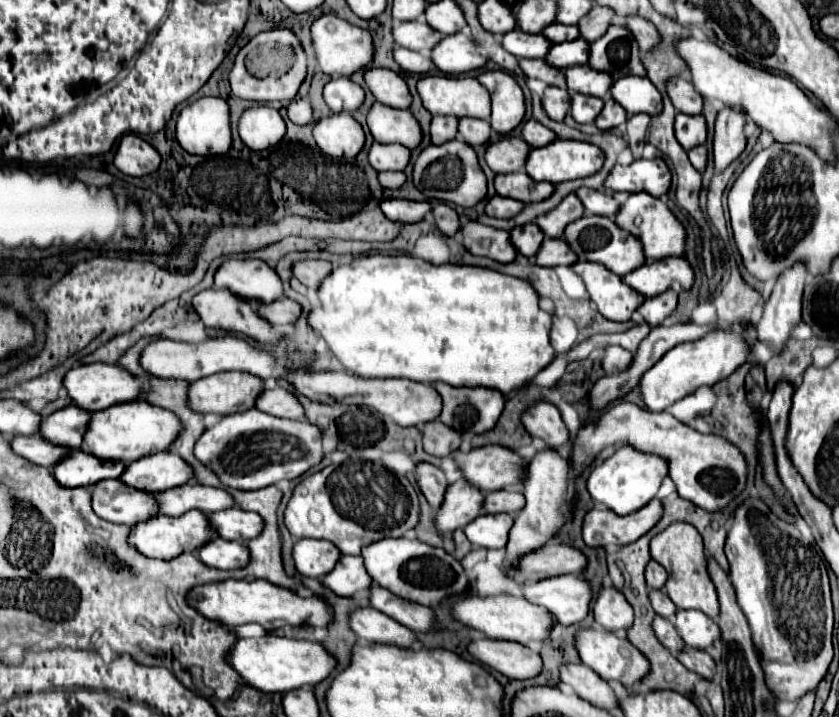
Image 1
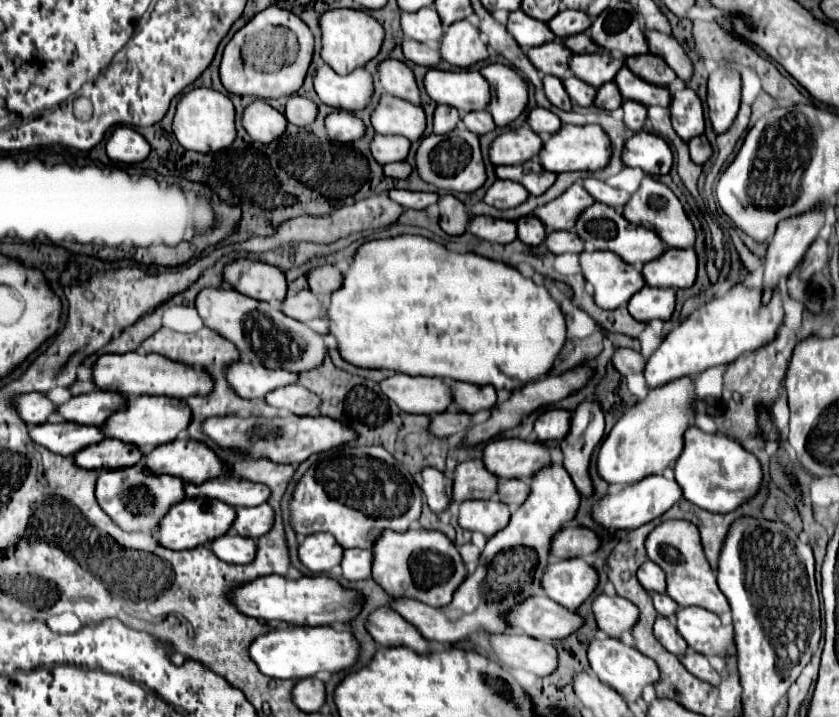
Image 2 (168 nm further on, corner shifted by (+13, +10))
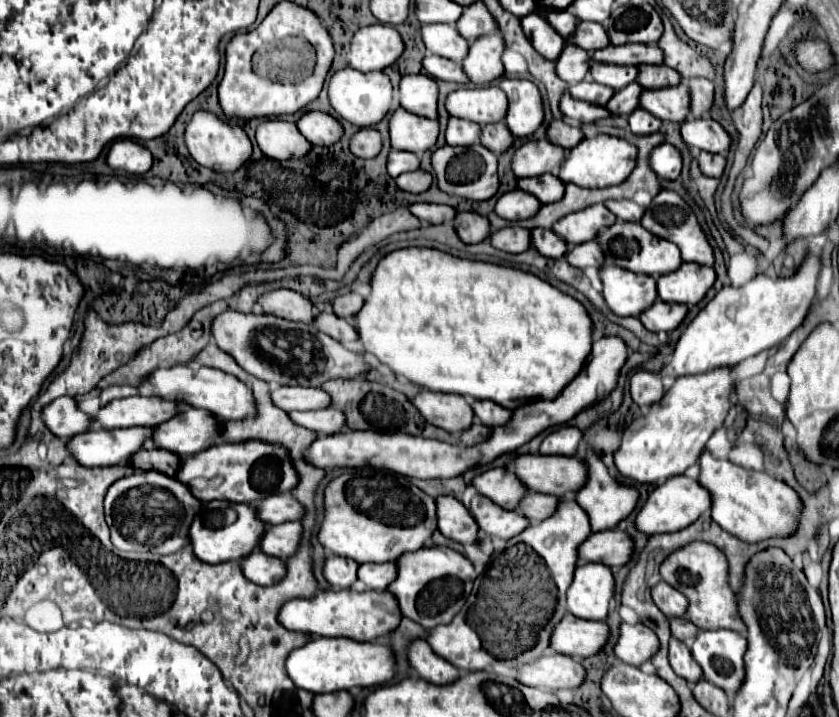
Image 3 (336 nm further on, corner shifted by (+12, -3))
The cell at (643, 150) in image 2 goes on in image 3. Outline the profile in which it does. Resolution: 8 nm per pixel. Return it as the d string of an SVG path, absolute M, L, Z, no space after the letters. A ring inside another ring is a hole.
M662 143L662 145L654 147L650 153L650 169L660 179L674 181L682 169L682 157L680 157L678 149L670 143Z

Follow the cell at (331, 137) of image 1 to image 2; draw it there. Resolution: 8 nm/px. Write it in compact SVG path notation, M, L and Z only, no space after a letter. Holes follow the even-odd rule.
M335 110L327 114L325 128L327 128L329 138L337 142L355 142L365 136L363 120L345 110Z

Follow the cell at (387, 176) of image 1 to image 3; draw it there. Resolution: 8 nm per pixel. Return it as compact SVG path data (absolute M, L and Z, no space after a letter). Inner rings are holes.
M420 169L410 171L410 173L402 173L396 177L396 185L408 193L422 193L430 187L430 183L432 183L432 175L426 171L420 171Z

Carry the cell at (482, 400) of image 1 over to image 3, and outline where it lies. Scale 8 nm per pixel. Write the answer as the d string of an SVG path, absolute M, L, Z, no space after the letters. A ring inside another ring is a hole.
M472 401L472 411L474 411L474 415L476 415L486 427L504 425L504 423L512 417L512 411L496 405L494 401Z

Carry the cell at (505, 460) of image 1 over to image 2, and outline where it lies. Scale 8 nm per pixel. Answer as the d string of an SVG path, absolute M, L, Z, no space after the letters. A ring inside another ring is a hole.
M497 438L485 446L483 462L499 478L533 478L551 464L551 454L543 442Z

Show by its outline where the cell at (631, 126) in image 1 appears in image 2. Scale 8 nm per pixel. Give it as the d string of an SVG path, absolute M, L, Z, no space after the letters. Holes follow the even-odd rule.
M625 100L623 102L623 110L625 110L625 124L629 130L639 132L647 120L647 106L633 102L633 100Z

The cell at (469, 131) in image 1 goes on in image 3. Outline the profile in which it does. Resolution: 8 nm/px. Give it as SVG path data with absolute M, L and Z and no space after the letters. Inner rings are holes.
M504 121L488 123L480 131L480 143L486 145L486 149L490 149L494 155L500 155L502 151L506 151L512 145L512 135L510 135L508 127L504 125Z

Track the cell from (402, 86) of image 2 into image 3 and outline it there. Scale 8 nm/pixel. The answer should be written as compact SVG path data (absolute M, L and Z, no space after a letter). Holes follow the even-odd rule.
M404 75L400 79L400 105L406 111L436 119L436 101L438 87L436 81L428 75Z

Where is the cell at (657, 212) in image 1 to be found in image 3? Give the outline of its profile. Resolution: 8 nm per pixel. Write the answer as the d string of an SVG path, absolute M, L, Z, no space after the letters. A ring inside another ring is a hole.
M660 191L650 207L646 209L644 217L642 217L642 227L650 233L654 233L656 237L662 237L662 239L668 239L672 243L678 245L680 253L682 253L682 261L692 261L692 263L698 263L698 265L714 265L714 255L712 255L712 247L706 239L706 235L702 233L698 221L696 221L696 215L692 213L692 209L682 201L682 197L674 191Z

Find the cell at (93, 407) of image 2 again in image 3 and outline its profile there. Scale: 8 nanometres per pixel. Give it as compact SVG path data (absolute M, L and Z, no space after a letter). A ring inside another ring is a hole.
M126 397L114 399L92 417L104 429L128 429L128 427L154 427L168 421L178 411L178 403L162 401L160 397Z

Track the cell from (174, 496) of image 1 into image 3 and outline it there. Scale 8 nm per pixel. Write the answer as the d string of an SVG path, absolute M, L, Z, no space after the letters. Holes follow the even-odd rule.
M290 493L284 495L272 495L272 497L264 497L262 501L254 503L258 519L262 523L274 525L274 523L284 523L284 521L294 521L300 519L304 509L298 501L294 501L294 497Z

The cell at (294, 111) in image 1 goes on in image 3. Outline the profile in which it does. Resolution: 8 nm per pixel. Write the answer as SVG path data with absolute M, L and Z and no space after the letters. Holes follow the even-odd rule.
M308 111L296 121L298 131L312 143L312 145L332 145L340 139L342 127L340 123L320 111Z

